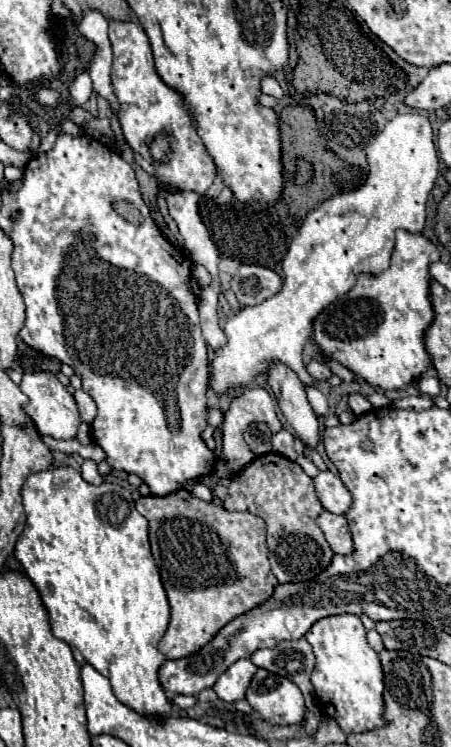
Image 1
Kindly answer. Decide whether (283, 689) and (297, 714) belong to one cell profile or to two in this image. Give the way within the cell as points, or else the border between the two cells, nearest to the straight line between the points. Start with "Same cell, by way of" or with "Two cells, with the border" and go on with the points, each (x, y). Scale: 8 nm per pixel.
Same cell, by way of (288, 702)

